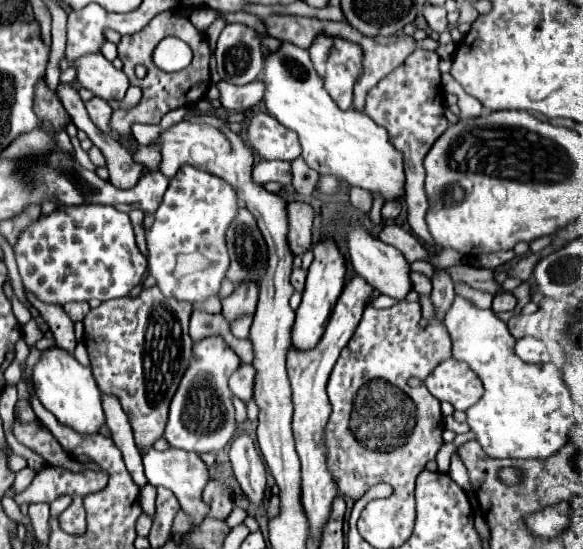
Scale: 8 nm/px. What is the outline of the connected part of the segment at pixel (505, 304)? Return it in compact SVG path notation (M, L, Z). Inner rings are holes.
M497 294L493 298L493 312L511 312L517 306L517 298L513 294Z

